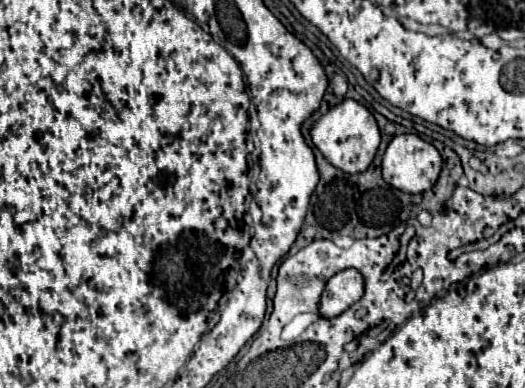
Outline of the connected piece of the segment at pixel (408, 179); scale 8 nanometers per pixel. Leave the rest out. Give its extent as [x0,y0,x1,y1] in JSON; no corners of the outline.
[382,135,442,195]

